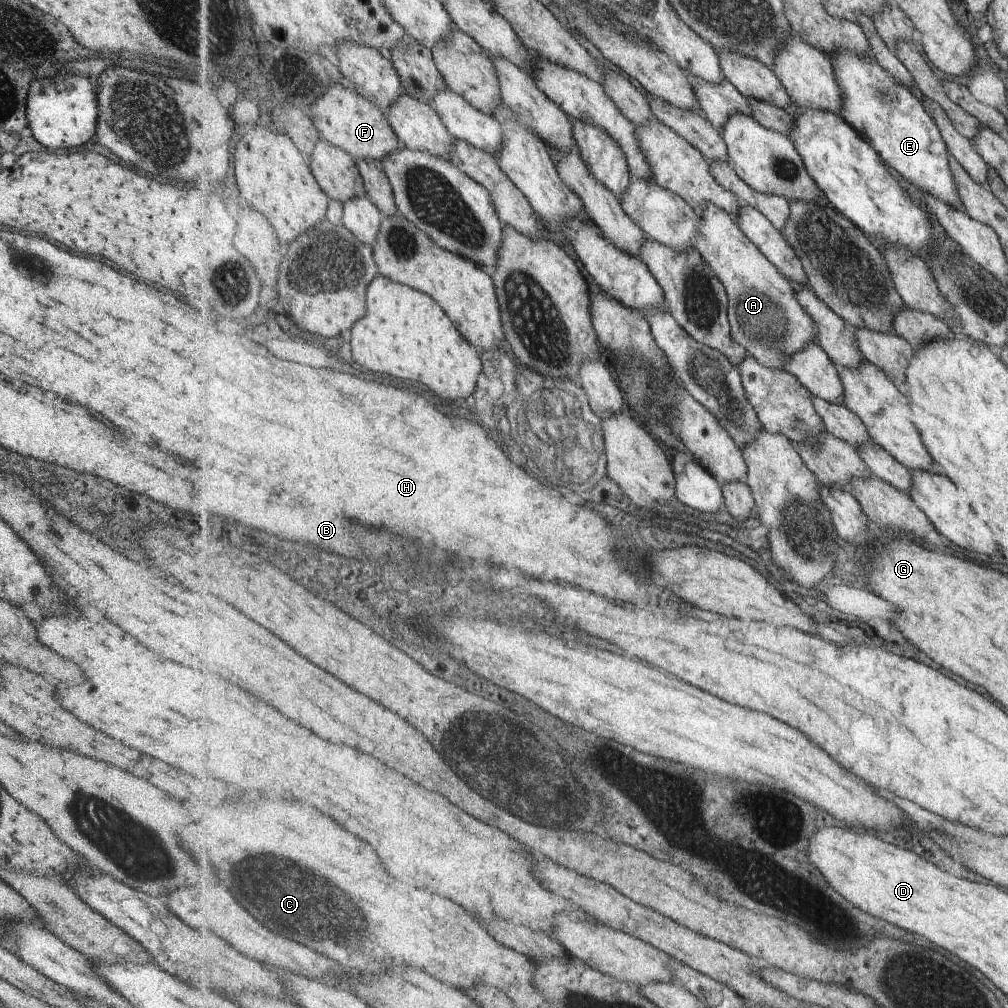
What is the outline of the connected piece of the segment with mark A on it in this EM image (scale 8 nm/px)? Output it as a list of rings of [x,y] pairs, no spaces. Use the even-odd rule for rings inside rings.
[[[707,203],[704,206],[704,211],[702,212],[702,223],[700,224],[698,230],[698,238],[695,242],[695,246],[701,251],[701,254],[707,259],[707,262],[711,263],[711,266],[714,268],[714,271],[718,274],[718,277],[723,281],[723,284],[726,286],[726,291],[728,292],[728,297],[730,298],[730,310],[729,318],[730,325],[734,332],[734,337],[745,346],[749,354],[756,356],[759,359],[759,362],[770,369],[785,369],[784,362],[795,354],[798,353],[801,349],[805,350],[806,346],[811,341],[816,341],[816,326],[814,325],[814,320],[810,317],[810,314],[803,308],[802,303],[798,301],[798,298],[795,296],[793,285],[790,283],[790,279],[786,277],[763,254],[763,251],[741,230],[741,227],[733,218],[732,214],[723,210],[723,207],[717,206],[715,203]]]

